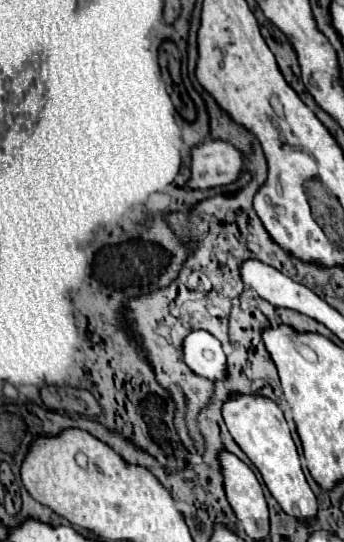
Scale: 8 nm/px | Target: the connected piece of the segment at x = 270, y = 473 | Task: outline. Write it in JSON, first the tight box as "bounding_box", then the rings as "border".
{"bounding_box":[223,395,317,523],"border":[[[237,395],[223,405],[223,417],[229,433],[259,469],[267,489],[281,505],[281,509],[303,523],[311,523],[317,515],[317,499],[303,475],[297,447],[277,403],[271,399],[251,399],[251,395]]]}

